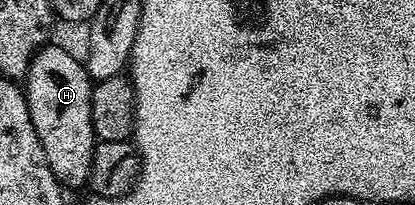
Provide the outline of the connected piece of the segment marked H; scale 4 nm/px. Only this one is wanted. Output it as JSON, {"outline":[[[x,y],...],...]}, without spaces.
{"outline":[[[53,46],[42,47],[40,51],[34,53],[33,59],[29,62],[29,72],[23,80],[25,100],[27,109],[31,113],[31,125],[35,125],[35,133],[39,137],[39,145],[43,145],[43,153],[51,173],[55,173],[58,183],[66,188],[84,188],[89,177],[95,146],[95,136],[91,125],[91,93],[94,80],[90,79],[84,62],[78,56],[76,59],[71,52]]]}

